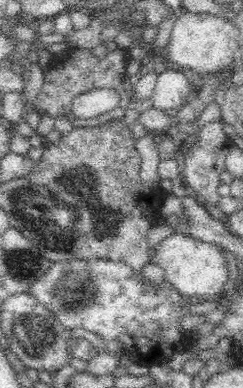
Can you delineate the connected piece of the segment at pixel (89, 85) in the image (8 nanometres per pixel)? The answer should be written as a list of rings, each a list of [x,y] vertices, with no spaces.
[[[70,47],[63,53],[55,55],[53,63],[44,70],[44,83],[36,98],[33,100],[33,108],[40,114],[49,114],[52,118],[67,118],[76,128],[80,127],[96,127],[101,125],[101,120],[94,119],[77,119],[72,112],[73,100],[83,92],[95,88],[110,88],[118,92],[120,102],[114,110],[111,110],[107,116],[107,120],[123,119],[128,104],[134,99],[131,93],[127,93],[122,82],[125,78],[126,66],[130,59],[128,51],[117,48],[108,51],[104,57],[100,58],[92,53],[92,50],[78,49],[78,47]]]

